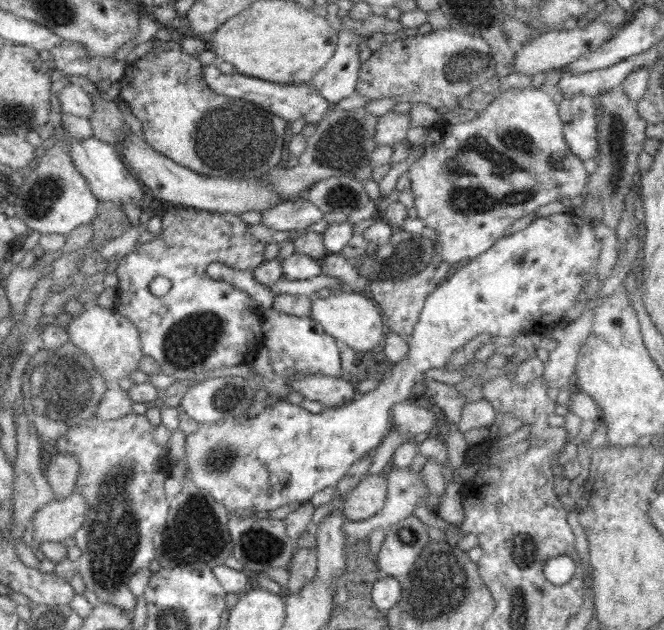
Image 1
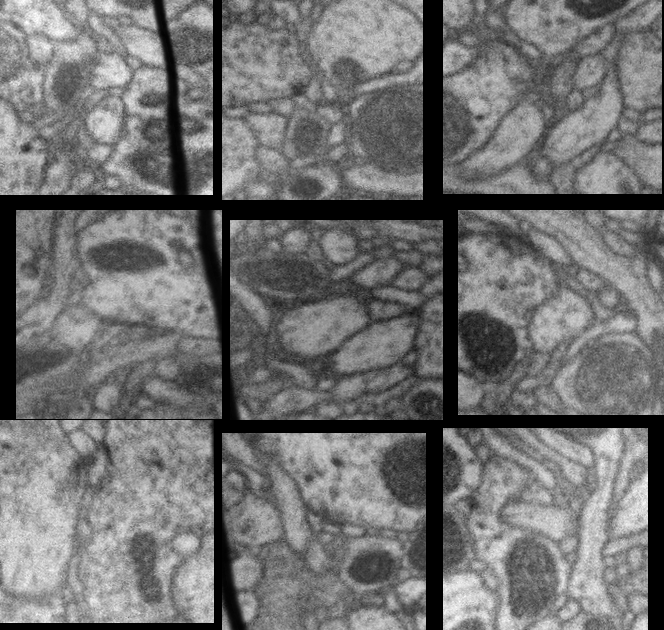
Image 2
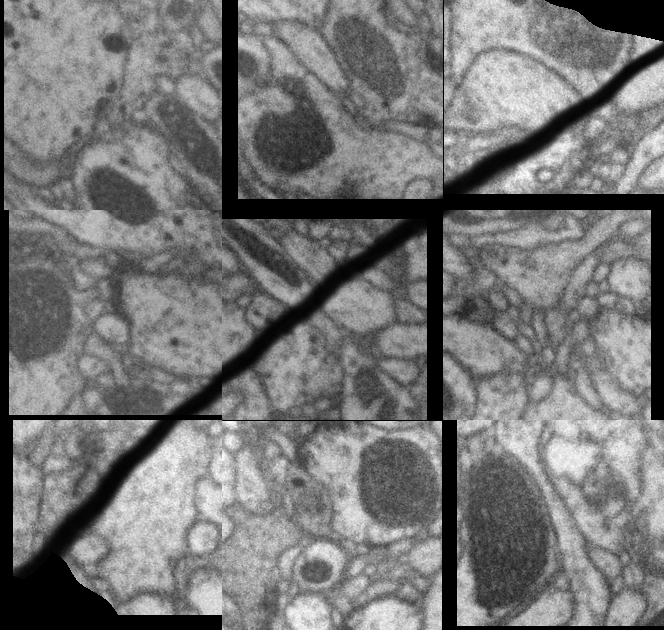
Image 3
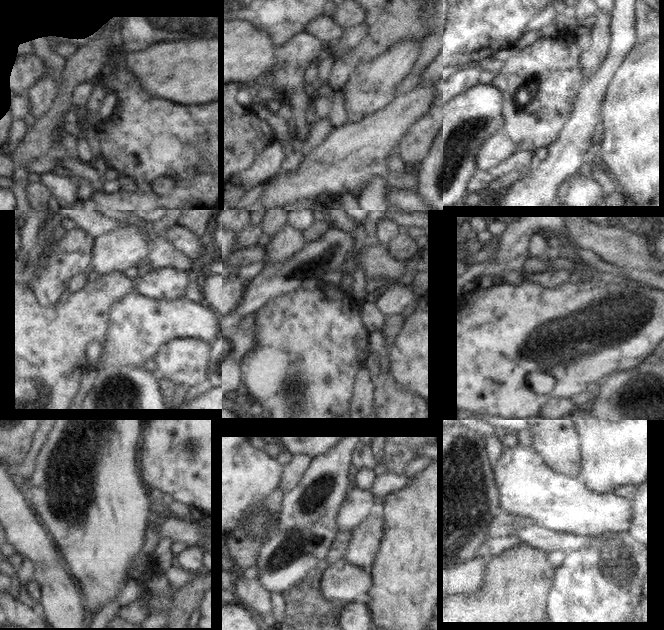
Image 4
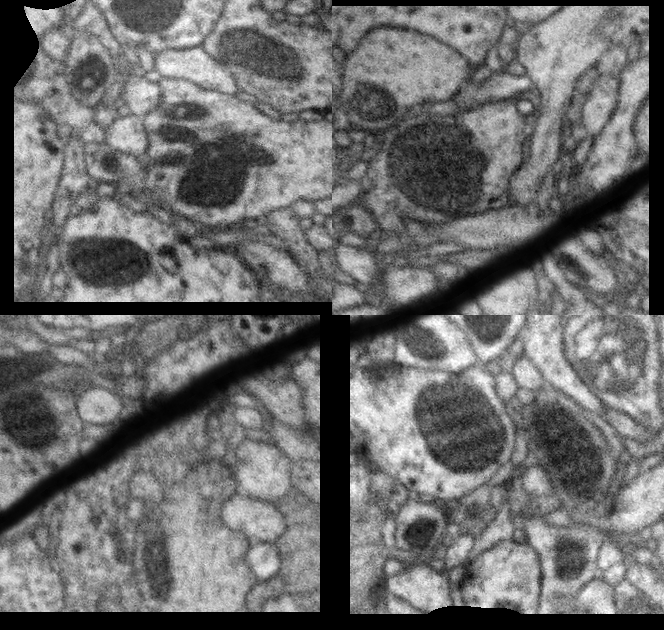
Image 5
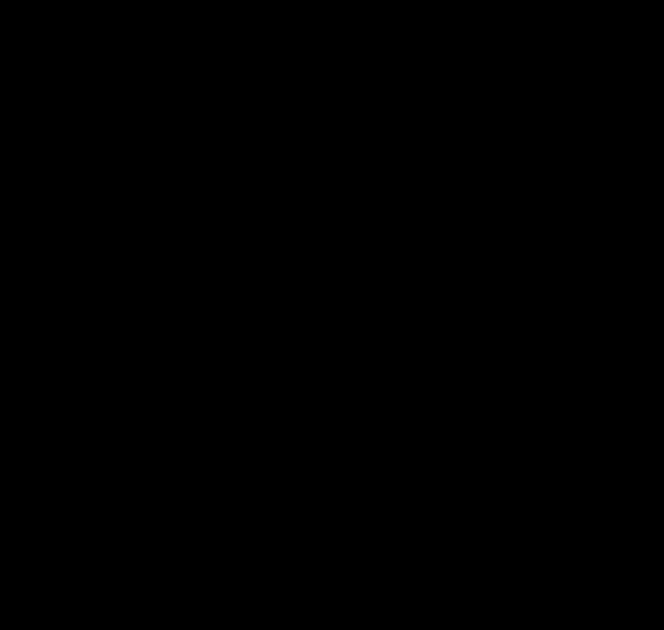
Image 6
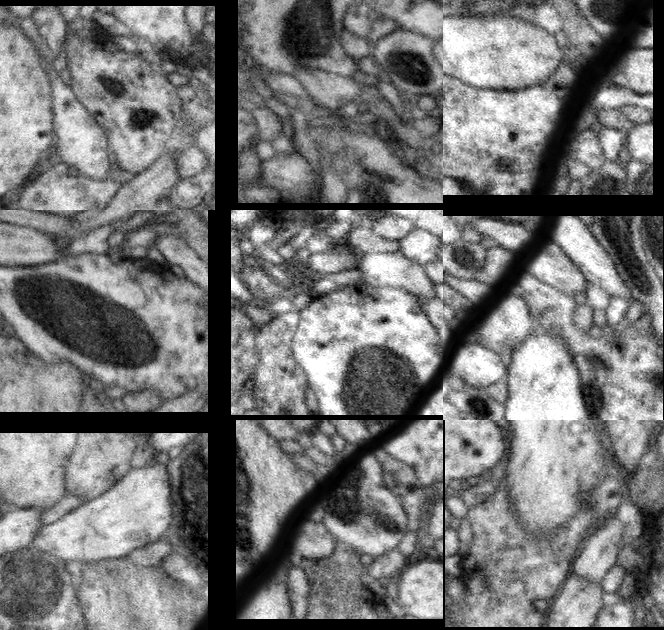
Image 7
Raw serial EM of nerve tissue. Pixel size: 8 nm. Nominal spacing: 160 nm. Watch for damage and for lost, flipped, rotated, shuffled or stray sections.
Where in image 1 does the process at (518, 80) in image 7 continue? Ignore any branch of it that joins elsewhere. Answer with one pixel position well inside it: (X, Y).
(278, 41)

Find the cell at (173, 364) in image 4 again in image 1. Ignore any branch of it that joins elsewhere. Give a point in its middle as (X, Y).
(204, 324)

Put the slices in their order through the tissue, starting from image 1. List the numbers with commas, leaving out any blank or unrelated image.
1, 2, 5, 3, 4, 7

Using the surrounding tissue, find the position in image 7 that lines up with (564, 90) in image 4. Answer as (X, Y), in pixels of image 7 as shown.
(90, 103)

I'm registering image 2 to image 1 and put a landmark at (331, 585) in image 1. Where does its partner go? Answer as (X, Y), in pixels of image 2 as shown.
(296, 600)

